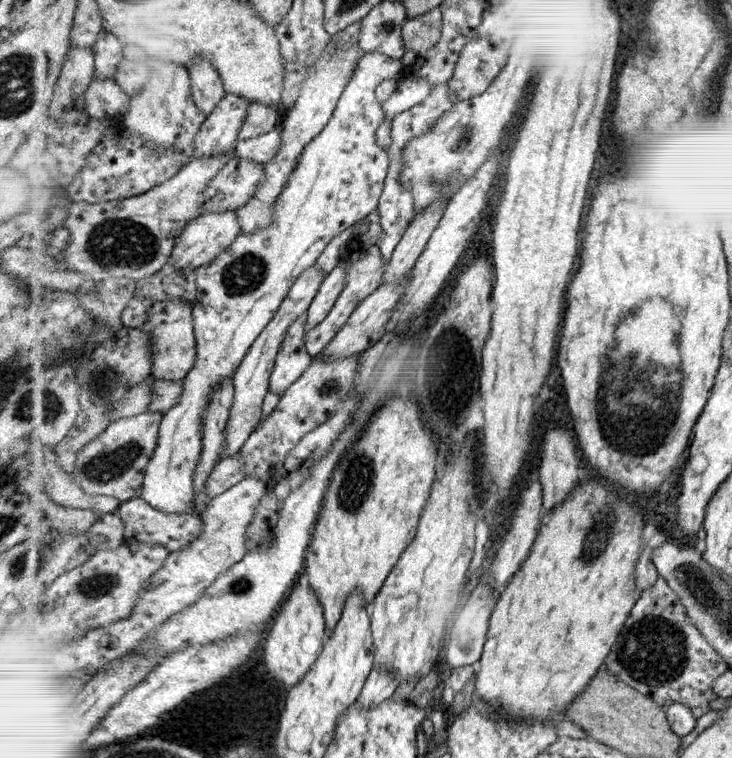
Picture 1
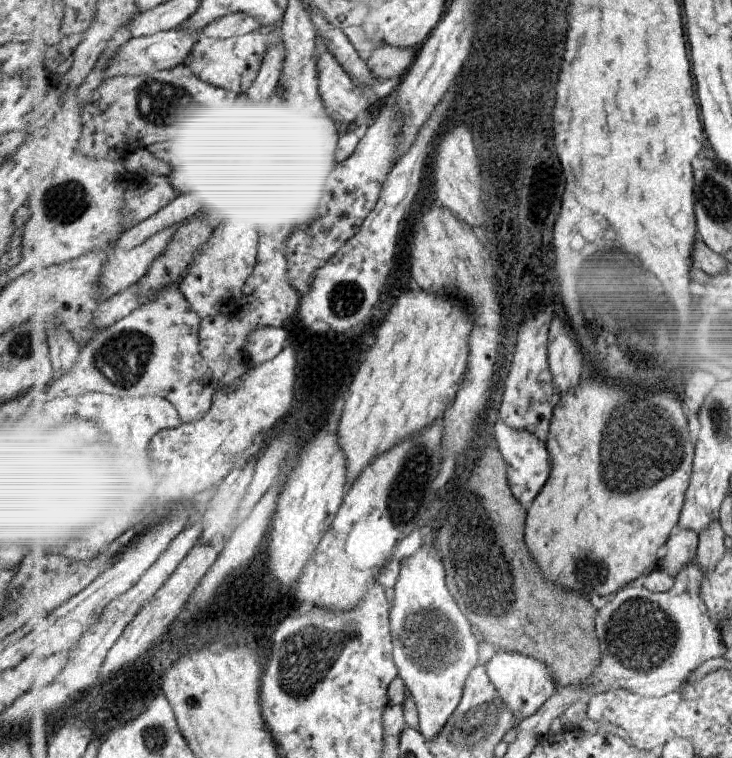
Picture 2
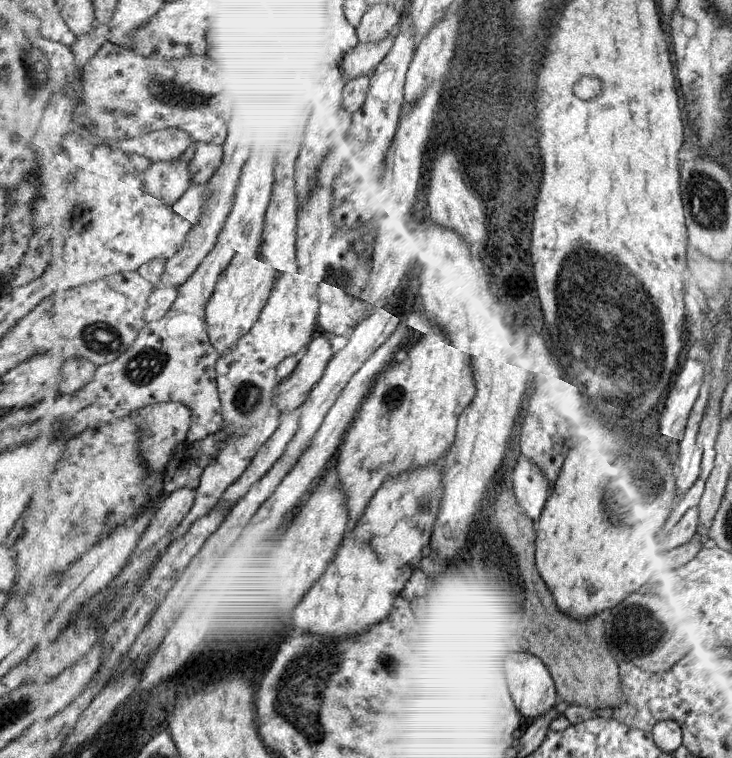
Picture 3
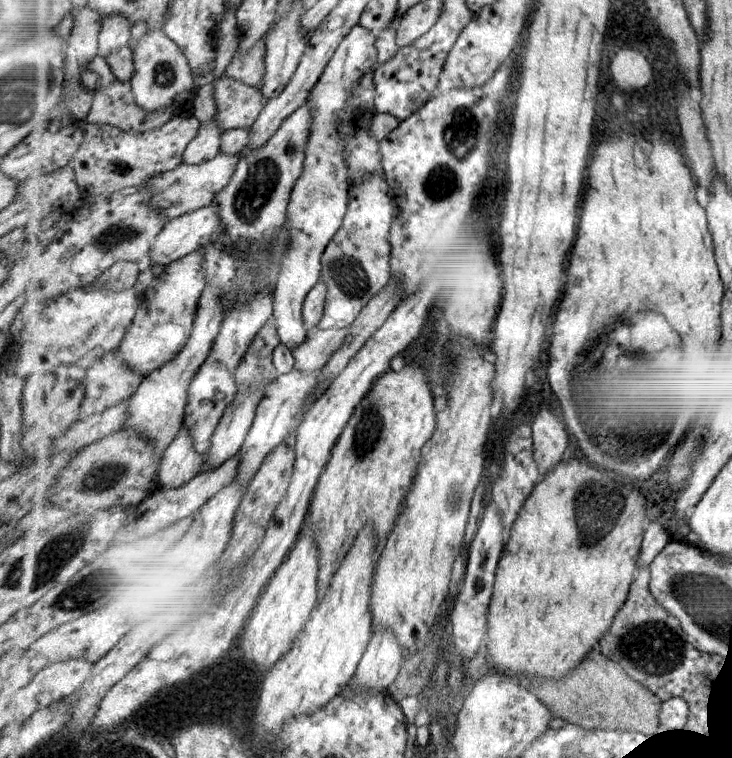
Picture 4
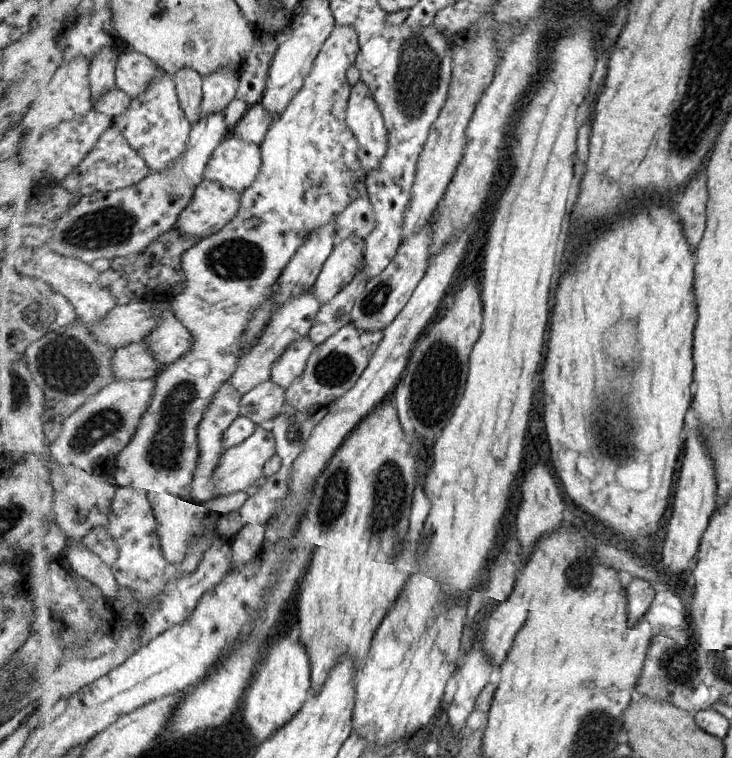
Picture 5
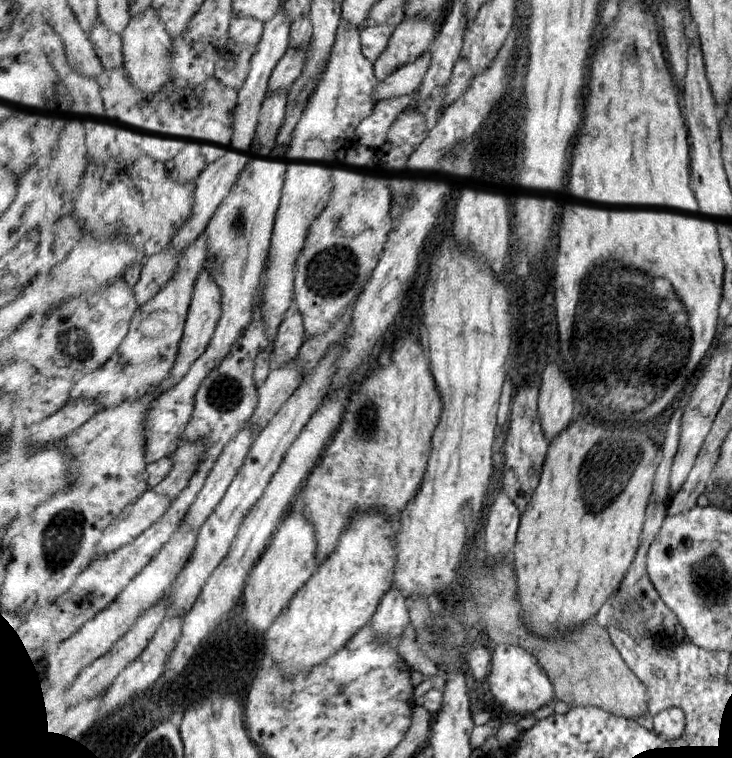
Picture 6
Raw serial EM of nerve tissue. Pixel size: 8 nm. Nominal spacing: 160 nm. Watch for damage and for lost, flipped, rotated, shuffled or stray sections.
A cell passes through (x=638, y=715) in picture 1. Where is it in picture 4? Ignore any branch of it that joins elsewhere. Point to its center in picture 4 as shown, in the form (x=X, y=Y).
(x=600, y=695)

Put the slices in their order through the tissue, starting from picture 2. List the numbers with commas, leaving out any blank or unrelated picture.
2, 3, 6, 4, 1, 5

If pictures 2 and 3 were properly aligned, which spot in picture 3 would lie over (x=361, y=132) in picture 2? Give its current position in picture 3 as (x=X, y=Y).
(x=347, y=111)

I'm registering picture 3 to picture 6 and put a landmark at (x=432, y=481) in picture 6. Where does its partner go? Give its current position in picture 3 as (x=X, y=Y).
(x=453, y=467)

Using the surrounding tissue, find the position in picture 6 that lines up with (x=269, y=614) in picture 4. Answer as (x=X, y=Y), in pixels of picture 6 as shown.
(x=255, y=611)

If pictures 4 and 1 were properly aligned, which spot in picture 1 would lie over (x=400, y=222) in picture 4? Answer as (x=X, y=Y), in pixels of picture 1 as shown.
(x=399, y=219)

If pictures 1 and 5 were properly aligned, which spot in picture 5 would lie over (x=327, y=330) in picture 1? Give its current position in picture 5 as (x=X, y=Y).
(x=331, y=319)

